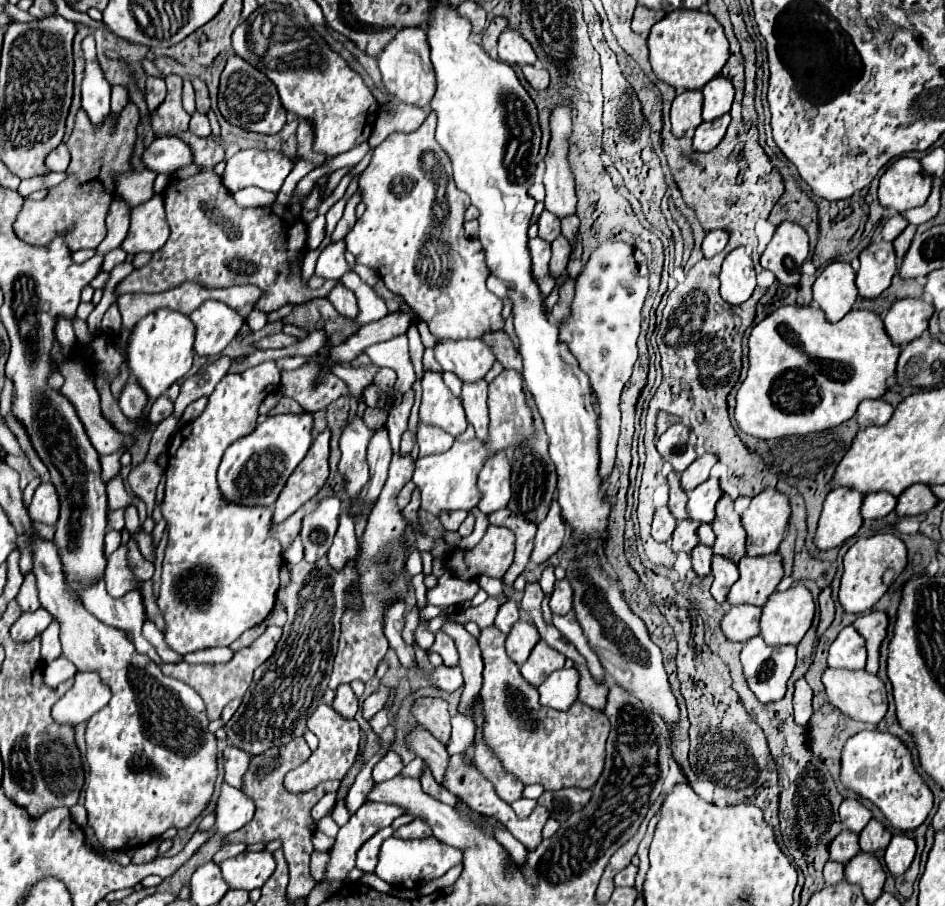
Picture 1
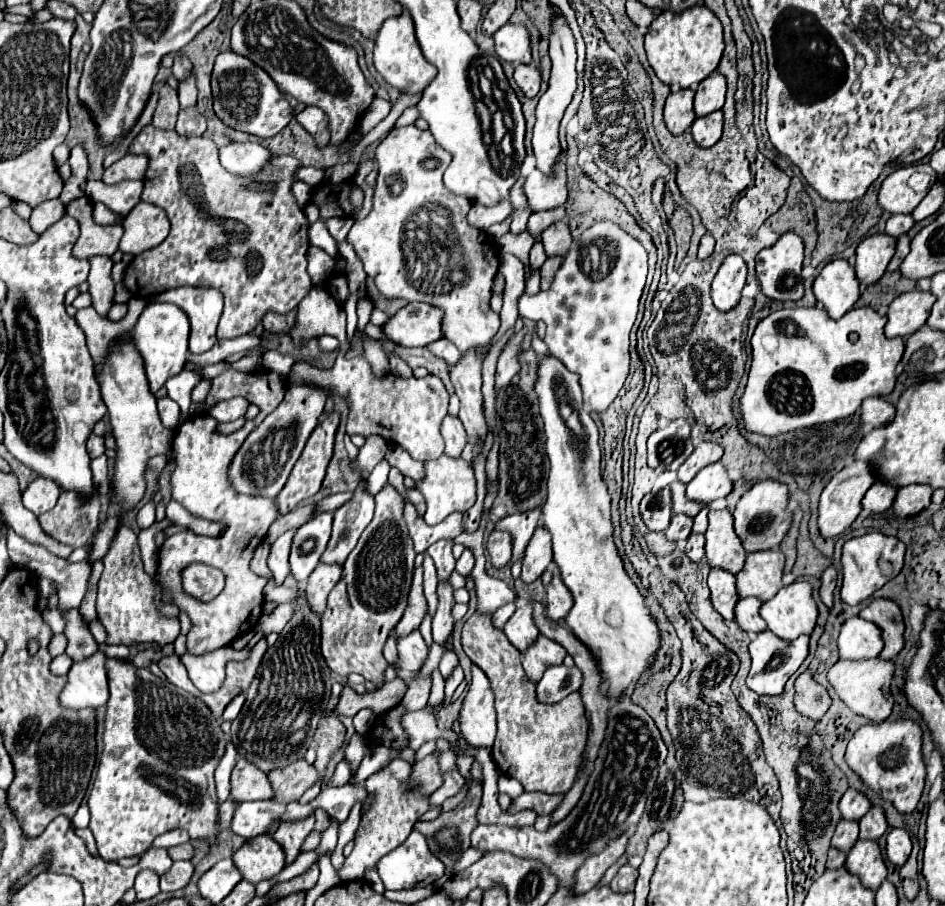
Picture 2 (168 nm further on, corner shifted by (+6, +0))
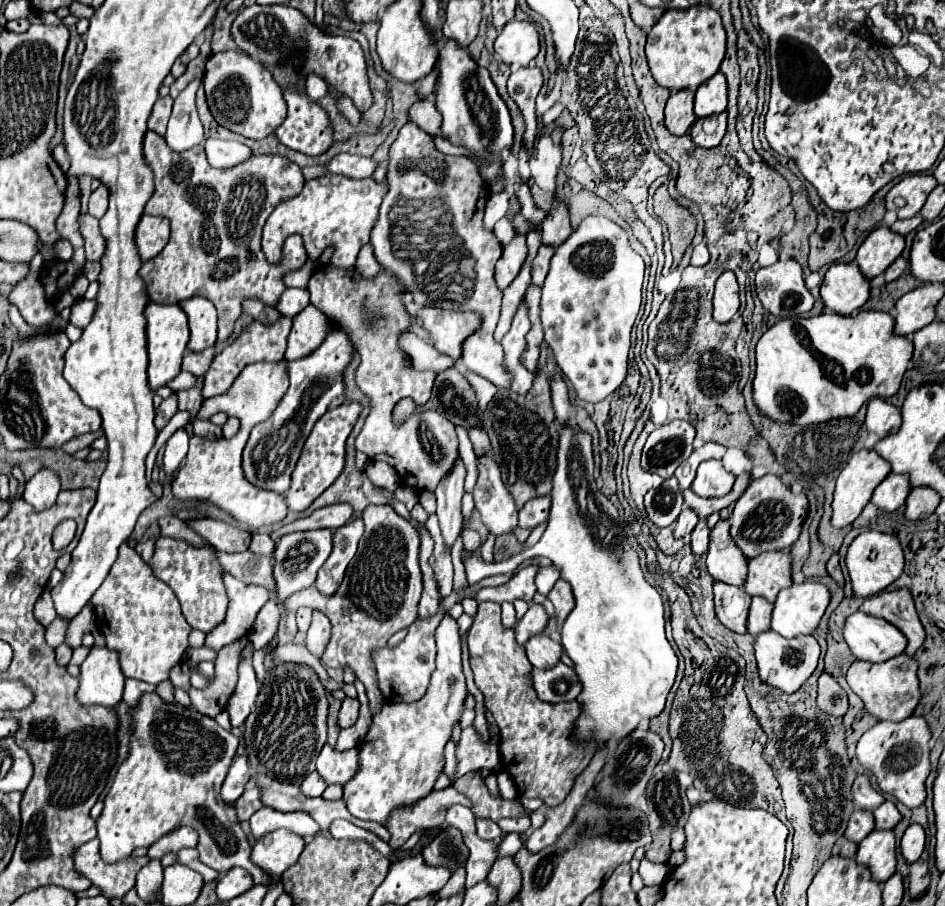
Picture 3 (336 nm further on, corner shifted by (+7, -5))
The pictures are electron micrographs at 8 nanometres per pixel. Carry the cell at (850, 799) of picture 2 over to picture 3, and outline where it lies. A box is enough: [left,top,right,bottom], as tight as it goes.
[853,775,885,809]

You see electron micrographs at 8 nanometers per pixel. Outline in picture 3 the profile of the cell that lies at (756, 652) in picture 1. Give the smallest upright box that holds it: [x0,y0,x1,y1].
[755,631,819,693]

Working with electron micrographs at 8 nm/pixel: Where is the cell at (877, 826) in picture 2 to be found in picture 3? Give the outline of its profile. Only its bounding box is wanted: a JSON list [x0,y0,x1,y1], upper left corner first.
[873,801,901,829]

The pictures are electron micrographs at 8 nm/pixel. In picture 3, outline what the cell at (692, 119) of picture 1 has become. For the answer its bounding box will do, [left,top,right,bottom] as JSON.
[665,91,697,135]

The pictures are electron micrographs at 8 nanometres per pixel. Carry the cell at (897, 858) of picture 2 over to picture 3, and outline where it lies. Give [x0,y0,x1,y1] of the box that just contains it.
[901,825,925,863]

